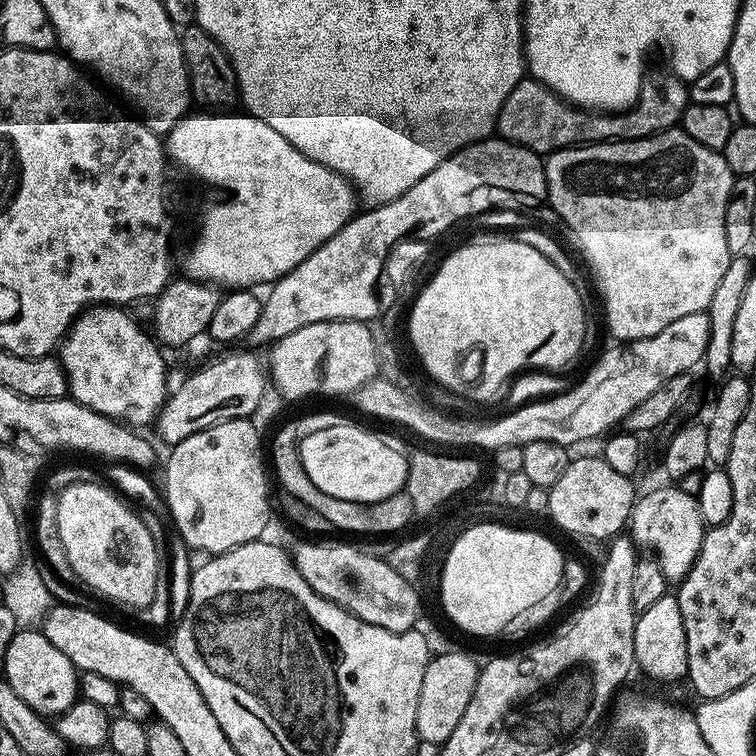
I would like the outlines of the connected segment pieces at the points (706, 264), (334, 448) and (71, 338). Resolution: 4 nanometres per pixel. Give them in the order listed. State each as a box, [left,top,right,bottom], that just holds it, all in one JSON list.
[[544,126,734,342],[300,426,407,504],[58,304,170,426]]

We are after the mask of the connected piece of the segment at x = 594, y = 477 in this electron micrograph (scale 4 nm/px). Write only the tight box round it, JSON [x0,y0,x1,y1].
[546,455,638,541]

